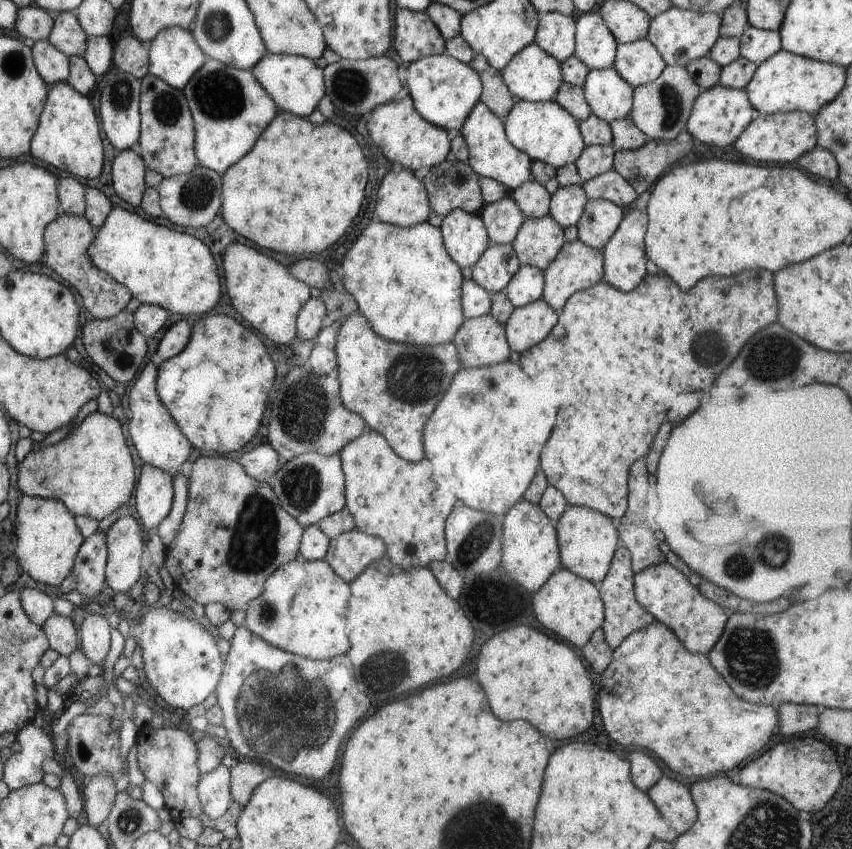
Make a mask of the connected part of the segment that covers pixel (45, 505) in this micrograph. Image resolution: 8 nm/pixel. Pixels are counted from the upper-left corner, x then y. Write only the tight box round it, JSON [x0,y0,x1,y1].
[13,495,85,587]

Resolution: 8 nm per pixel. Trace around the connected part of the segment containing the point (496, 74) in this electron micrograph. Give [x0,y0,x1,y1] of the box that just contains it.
[469,54,518,119]

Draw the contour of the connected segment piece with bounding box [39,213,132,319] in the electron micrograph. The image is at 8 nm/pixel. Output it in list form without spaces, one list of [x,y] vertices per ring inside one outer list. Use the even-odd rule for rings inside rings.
[[[64,213],[46,228],[46,246],[39,261],[50,266],[68,286],[76,289],[82,296],[87,316],[109,319],[126,308],[132,294],[131,289],[101,271],[91,259],[87,250],[97,234],[98,230],[84,216]]]

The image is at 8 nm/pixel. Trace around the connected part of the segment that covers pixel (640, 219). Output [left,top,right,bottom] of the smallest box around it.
[603,210,649,292]

